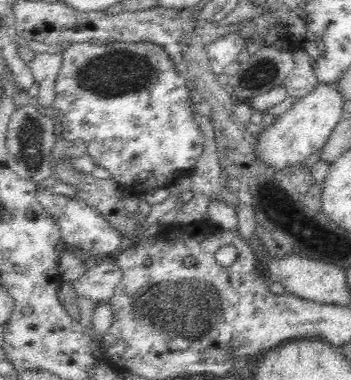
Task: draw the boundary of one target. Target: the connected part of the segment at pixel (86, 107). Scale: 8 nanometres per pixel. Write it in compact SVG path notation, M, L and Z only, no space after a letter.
M73 42L66 45L60 53L63 59L61 70L54 81L55 101L51 109L58 112L58 117L62 123L62 137L69 142L78 140L80 144L85 143L85 153L89 154L96 167L104 167L125 193L140 195L144 190L167 188L177 177L185 176L195 167L197 160L203 153L205 145L205 136L195 121L193 115L195 111L194 103L191 102L190 90L185 86L186 78L176 71L173 61L171 61L167 50L162 45L151 42Z

